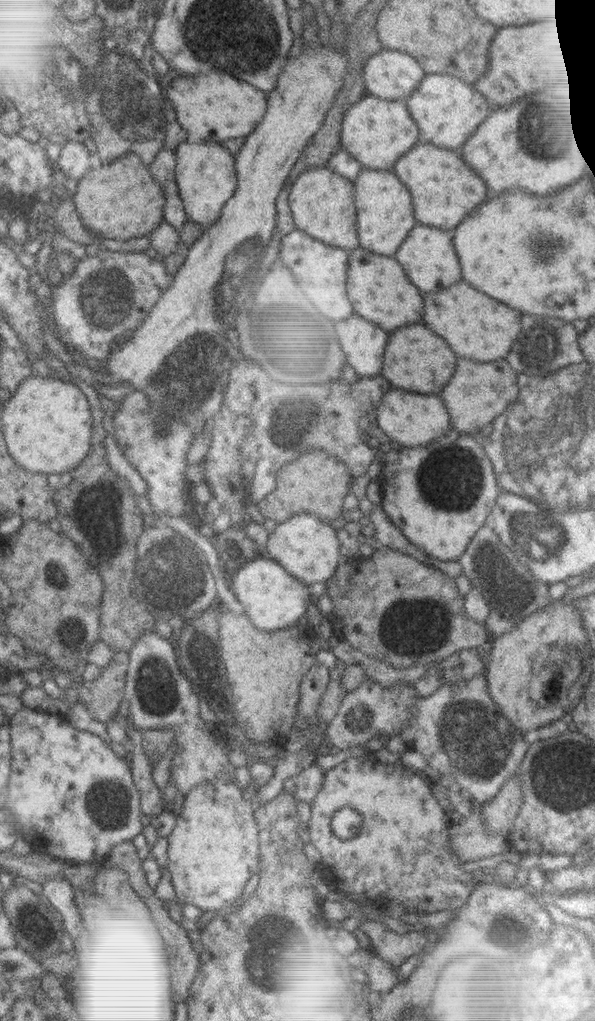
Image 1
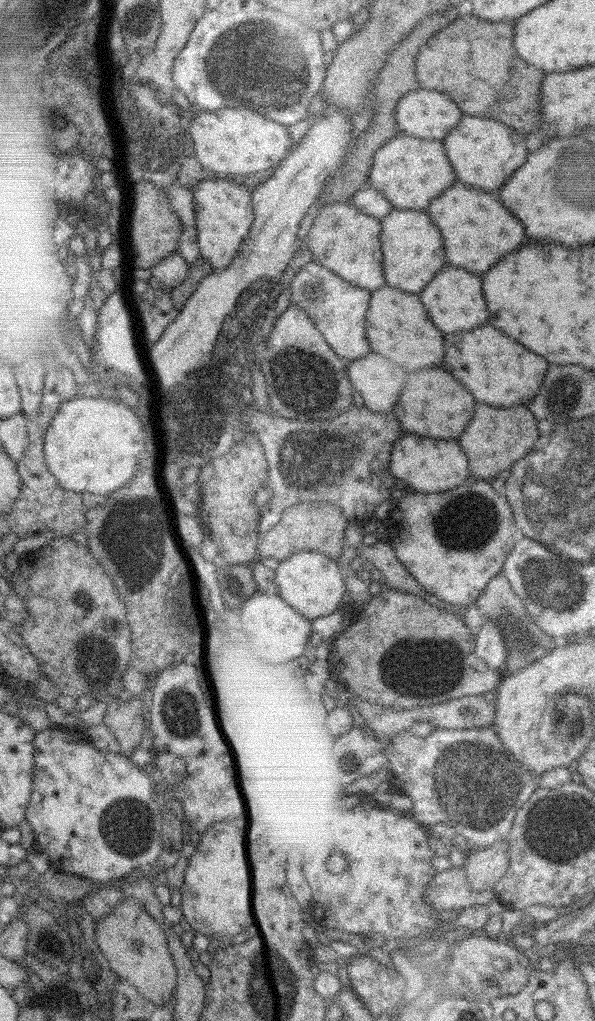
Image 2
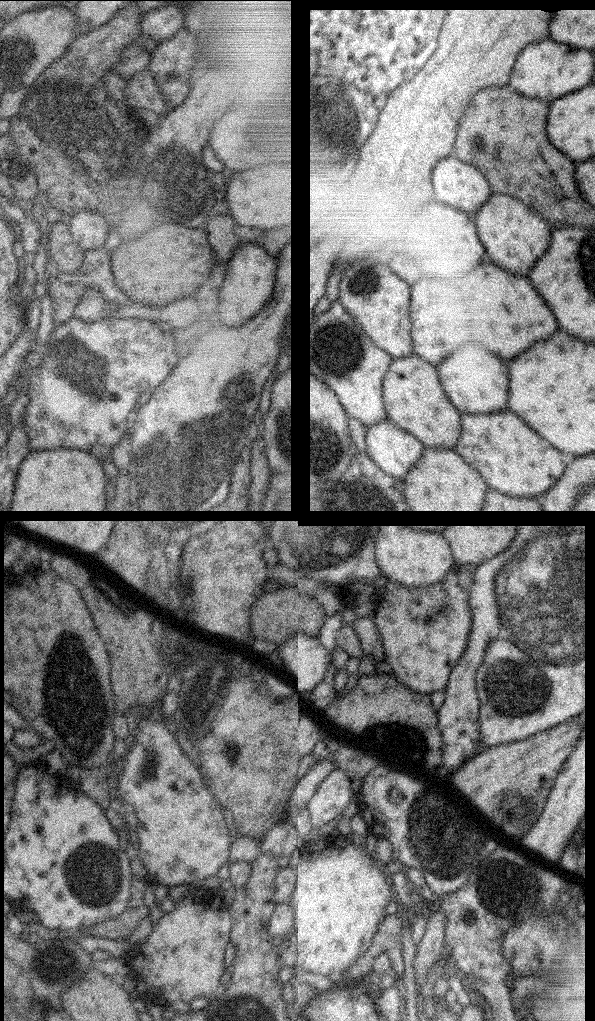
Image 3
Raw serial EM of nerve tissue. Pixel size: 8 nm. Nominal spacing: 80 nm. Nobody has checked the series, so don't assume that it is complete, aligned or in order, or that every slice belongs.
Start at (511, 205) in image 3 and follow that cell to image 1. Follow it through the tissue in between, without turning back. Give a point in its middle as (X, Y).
(448, 110)

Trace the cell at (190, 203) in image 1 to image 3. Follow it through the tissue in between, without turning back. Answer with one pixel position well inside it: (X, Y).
(249, 284)

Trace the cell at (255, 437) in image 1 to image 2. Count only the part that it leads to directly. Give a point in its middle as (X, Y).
(331, 459)

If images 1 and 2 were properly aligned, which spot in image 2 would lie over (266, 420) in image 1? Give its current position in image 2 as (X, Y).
(271, 456)

